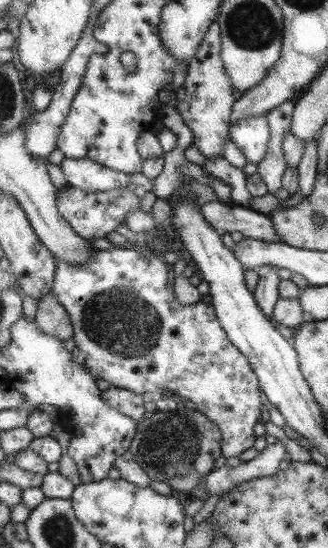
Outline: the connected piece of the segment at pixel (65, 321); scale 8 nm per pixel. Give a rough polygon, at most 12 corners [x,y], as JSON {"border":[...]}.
{"border":[[51,292],[36,323],[57,340],[73,337],[70,317]]}

